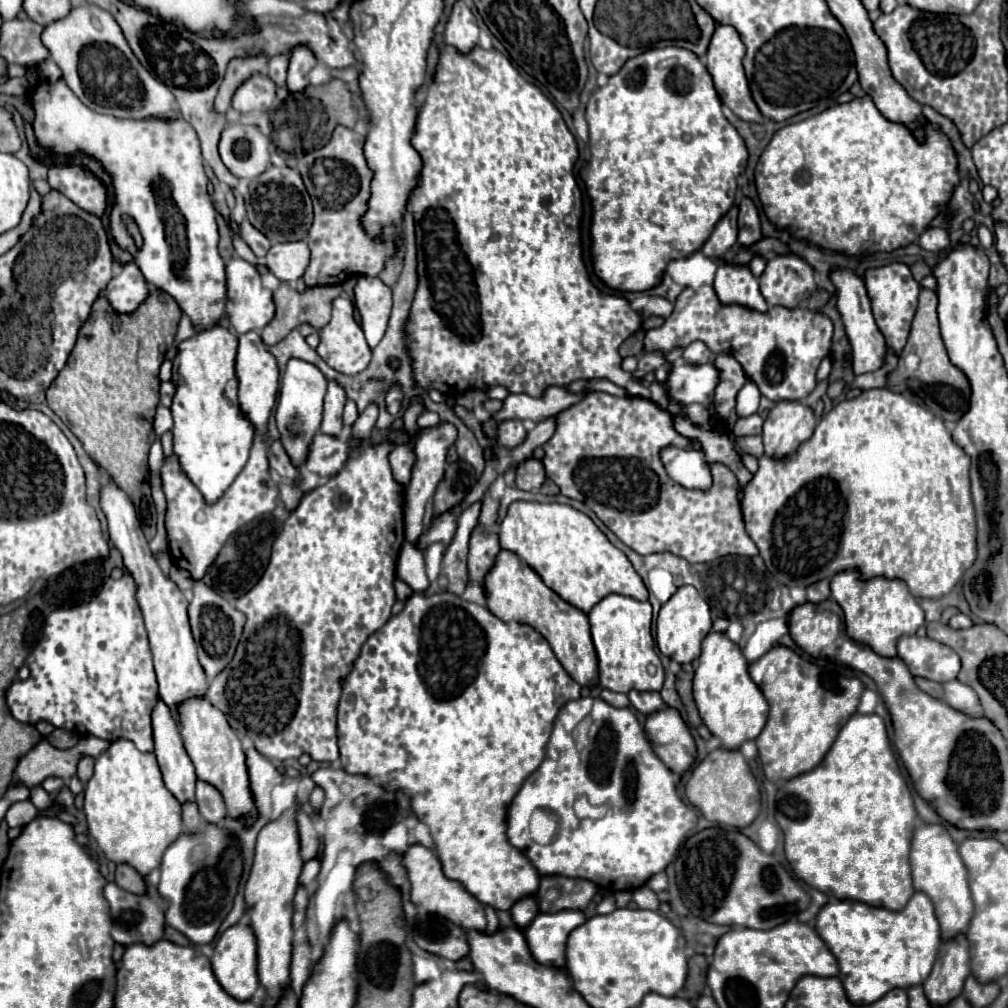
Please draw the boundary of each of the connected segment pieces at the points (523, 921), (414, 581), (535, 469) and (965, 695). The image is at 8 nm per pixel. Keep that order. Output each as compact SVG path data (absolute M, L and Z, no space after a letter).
M526 896L526 898L520 898L512 908L512 918L516 922L518 928L526 928L528 922L532 922L532 918L538 914L538 904L532 896Z
M405 541L396 566L397 577L404 580L412 590L424 592L428 588L428 576L424 572L424 556L421 550Z
M536 458L524 460L516 470L516 486L520 490L536 490L544 484L544 480L546 480L544 466Z
M950 680L950 682L942 684L942 688L944 688L944 702L948 702L952 708L956 708L968 716L982 716L980 700L974 694L974 690L970 690L970 686L966 686L958 680Z

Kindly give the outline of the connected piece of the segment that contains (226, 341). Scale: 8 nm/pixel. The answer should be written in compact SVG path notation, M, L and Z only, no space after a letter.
M214 326L204 332L194 334L192 338L178 344L178 356L174 358L174 376L176 396L170 406L174 416L174 454L178 456L178 464L182 472L190 478L190 482L200 490L208 504L214 504L222 498L222 494L230 488L236 476L248 462L250 448L254 442L254 426L244 416L238 402L238 380L234 374L234 358L236 358L238 338L232 336L224 326Z

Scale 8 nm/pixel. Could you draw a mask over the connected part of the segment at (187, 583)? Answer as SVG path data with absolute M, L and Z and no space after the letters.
M172 566L172 568L170 568L170 578L172 578L172 582L174 582L182 592L192 590L192 586L194 586L194 578L190 578L190 572L188 572L188 570L182 570L182 568L178 568L178 566Z

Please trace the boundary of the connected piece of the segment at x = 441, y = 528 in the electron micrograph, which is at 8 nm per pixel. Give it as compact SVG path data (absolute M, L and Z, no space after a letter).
M456 510L454 512L446 512L446 514L434 518L432 524L430 524L430 530L420 538L418 548L426 548L432 542L450 544L454 532L456 532Z

